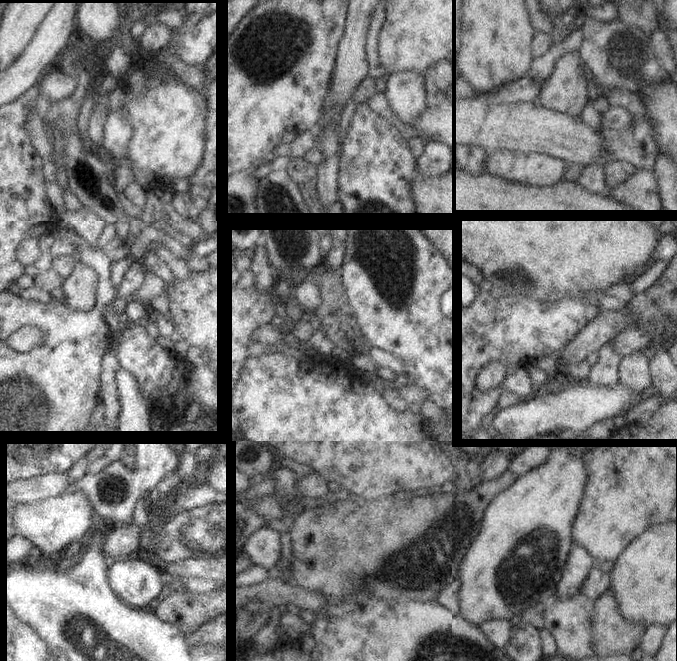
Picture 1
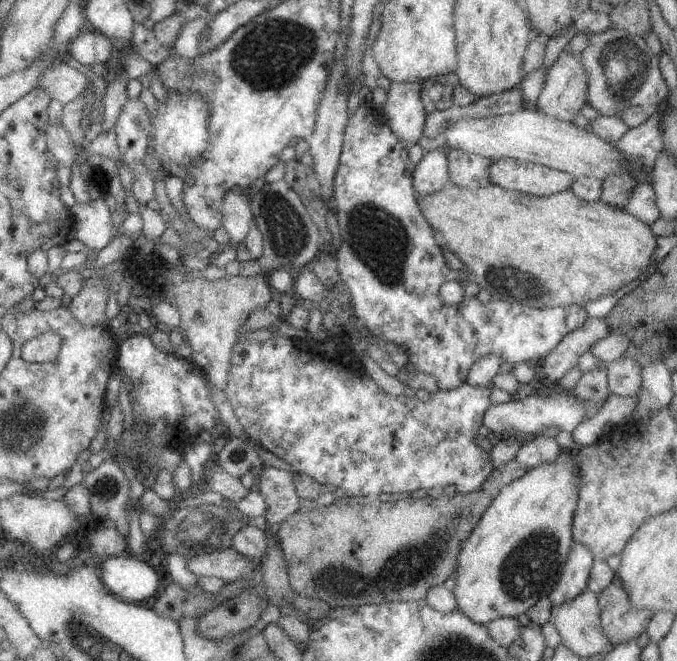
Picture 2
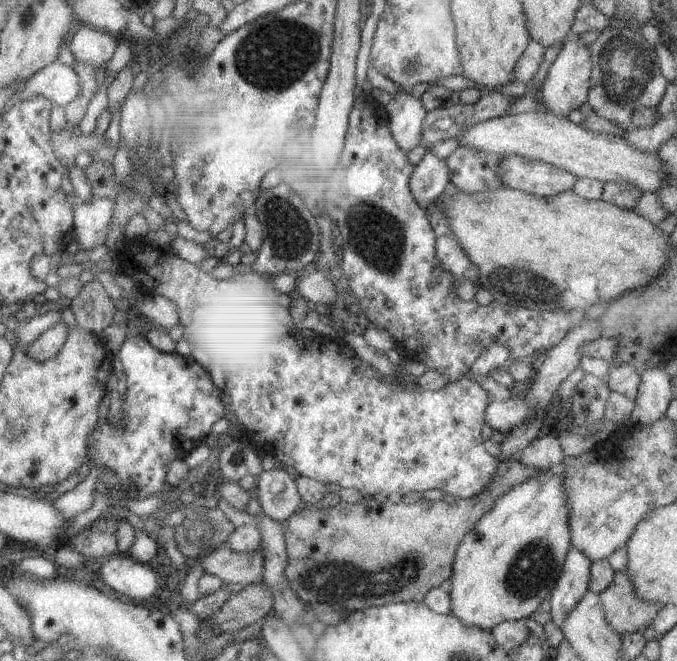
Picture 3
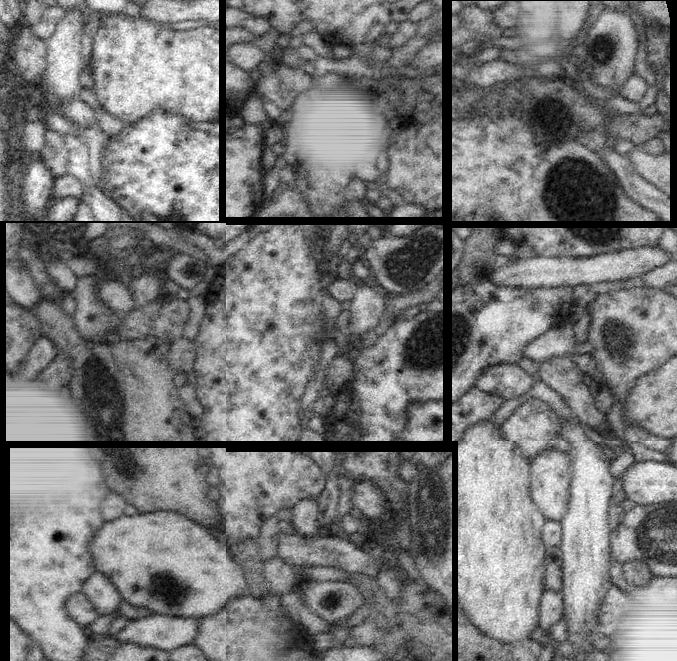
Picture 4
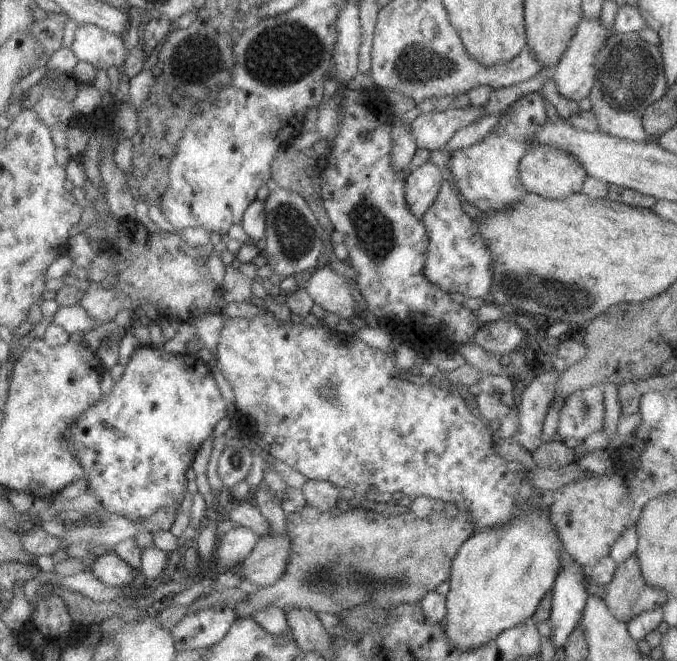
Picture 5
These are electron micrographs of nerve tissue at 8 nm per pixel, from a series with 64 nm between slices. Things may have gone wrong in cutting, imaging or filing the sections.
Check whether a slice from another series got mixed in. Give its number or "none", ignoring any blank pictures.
none

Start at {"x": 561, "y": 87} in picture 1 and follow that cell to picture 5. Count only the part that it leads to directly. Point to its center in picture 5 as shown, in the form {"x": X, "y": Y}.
{"x": 575, "y": 73}

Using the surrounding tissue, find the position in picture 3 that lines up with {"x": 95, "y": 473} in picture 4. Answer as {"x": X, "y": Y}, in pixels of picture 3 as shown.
{"x": 398, "y": 611}

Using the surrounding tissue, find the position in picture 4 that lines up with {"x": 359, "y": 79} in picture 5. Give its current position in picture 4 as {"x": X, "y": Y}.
{"x": 586, "y": 287}

